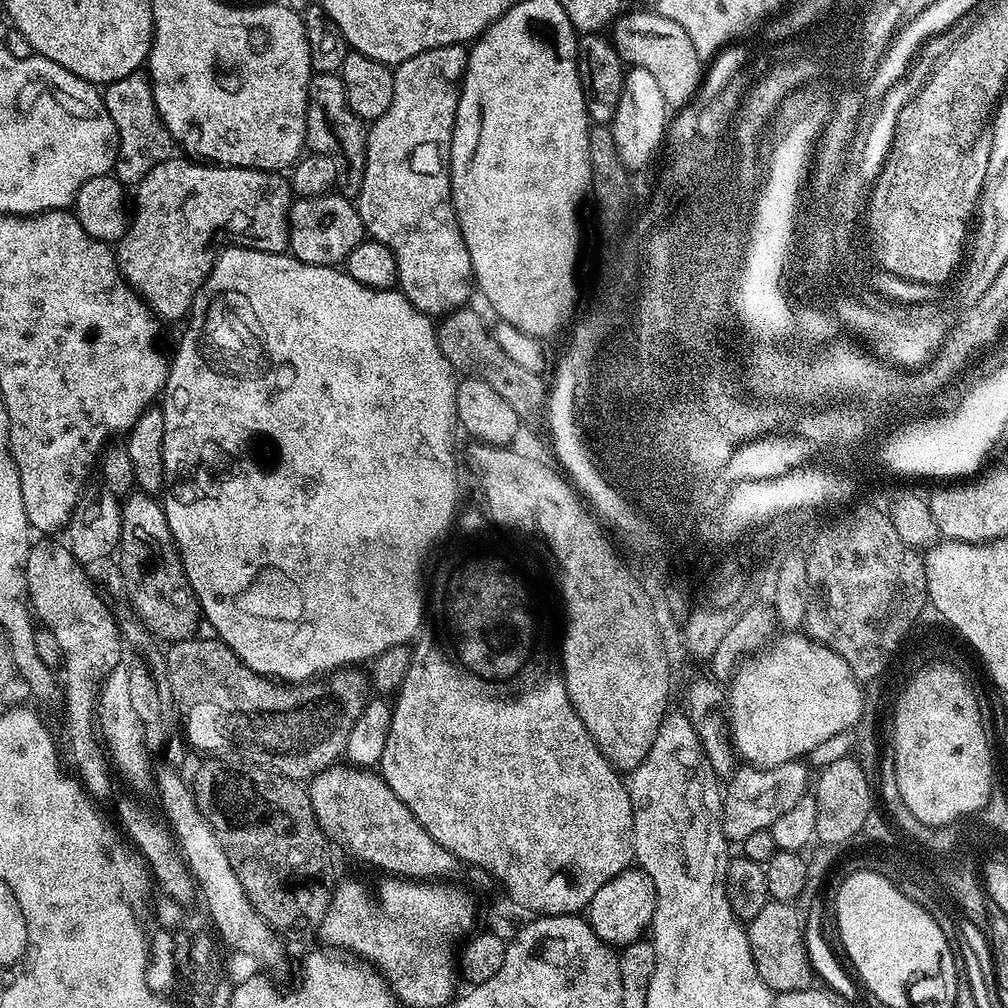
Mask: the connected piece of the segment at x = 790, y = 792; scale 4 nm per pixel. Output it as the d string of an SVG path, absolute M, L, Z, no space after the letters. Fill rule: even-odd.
M799 759L773 768L740 766L736 769L722 796L720 824L729 841L739 842L754 834L754 830L771 828L779 816L786 814L794 802L805 796L810 788L810 776L808 780L808 768L804 763L803 759Z

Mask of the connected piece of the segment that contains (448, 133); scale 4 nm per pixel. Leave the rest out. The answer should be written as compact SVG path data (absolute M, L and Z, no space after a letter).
M451 44L450 46L438 46L430 50L422 50L422 54L414 54L414 58L402 61L395 65L392 77L394 78L394 102L390 102L390 110L382 114L382 118L371 121L368 128L368 145L366 146L366 158L364 159L364 177L360 187L360 195L355 197L354 203L360 211L360 217L364 223L365 233L371 239L385 244L394 254L398 262L398 288L405 298L414 305L419 312L429 314L447 313L461 306L467 305L468 291L473 291L474 277L472 275L472 263L470 262L470 250L466 250L466 242L460 233L460 227L456 221L456 211L452 205L452 135L454 134L454 122L456 111L460 101L460 83L464 78L464 71L468 65L469 49L463 44Z

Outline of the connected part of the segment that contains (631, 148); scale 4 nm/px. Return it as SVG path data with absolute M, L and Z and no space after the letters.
M629 67L624 78L622 98L610 125L625 168L647 169L648 159L655 154L656 147L661 147L665 139L666 121L669 116L669 109L662 98L662 90L658 90L658 82L654 82L650 70Z

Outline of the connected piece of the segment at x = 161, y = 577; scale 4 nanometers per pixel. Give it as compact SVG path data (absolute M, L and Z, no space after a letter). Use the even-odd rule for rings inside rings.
M133 490L123 497L120 505L122 530L120 531L120 568L124 571L124 580L128 583L128 596L131 606L137 615L144 620L145 626L152 634L164 642L191 640L197 635L196 627L202 624L200 603L186 578L186 570L182 566L180 551L172 540L166 522L163 503L155 495Z

